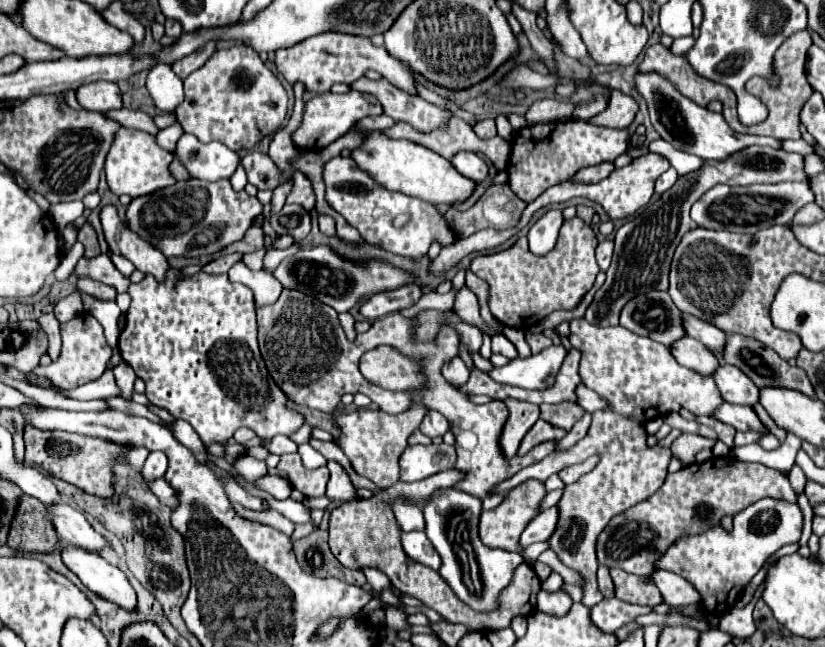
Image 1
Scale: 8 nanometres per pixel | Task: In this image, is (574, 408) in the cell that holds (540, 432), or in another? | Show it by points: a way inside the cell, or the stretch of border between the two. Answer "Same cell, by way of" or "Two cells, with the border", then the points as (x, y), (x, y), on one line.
Two cells, with the border (539, 418), (544, 419), (544, 421), (548, 421), (549, 424), (555, 425), (557, 428), (565, 429), (567, 432)

